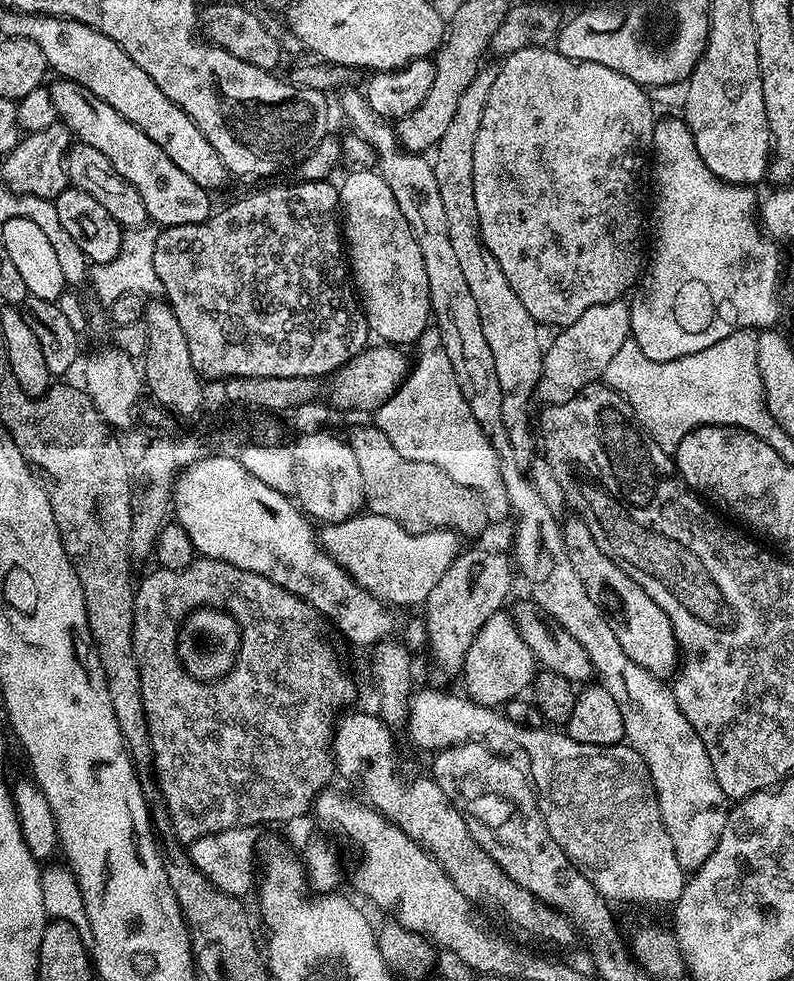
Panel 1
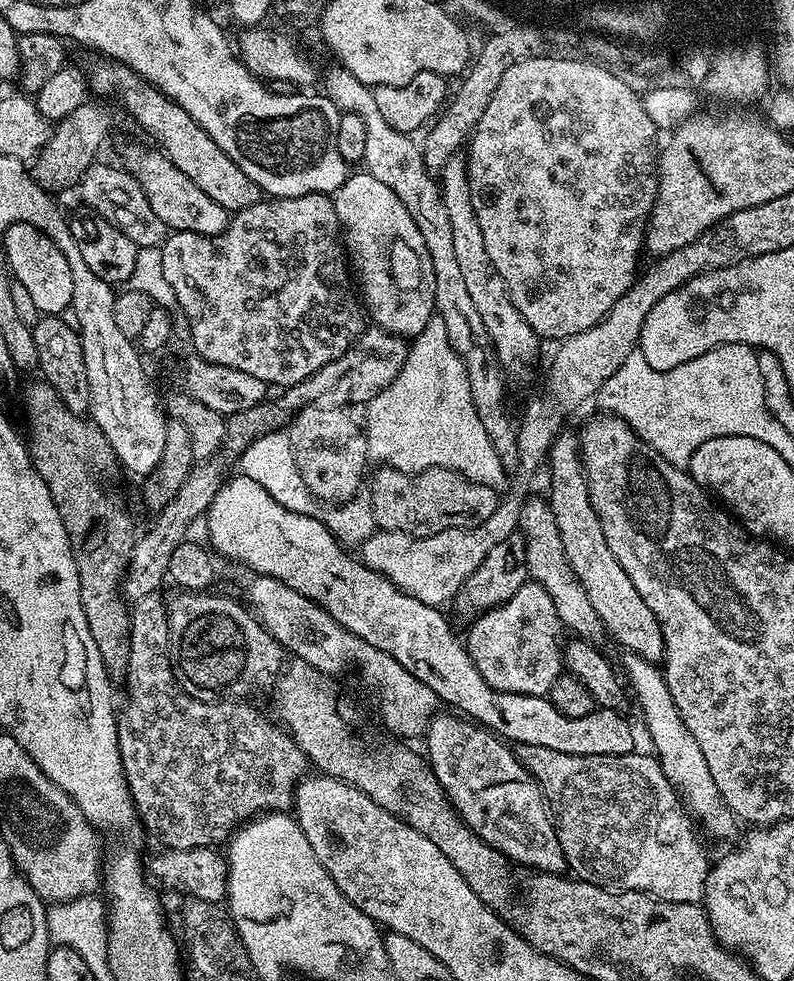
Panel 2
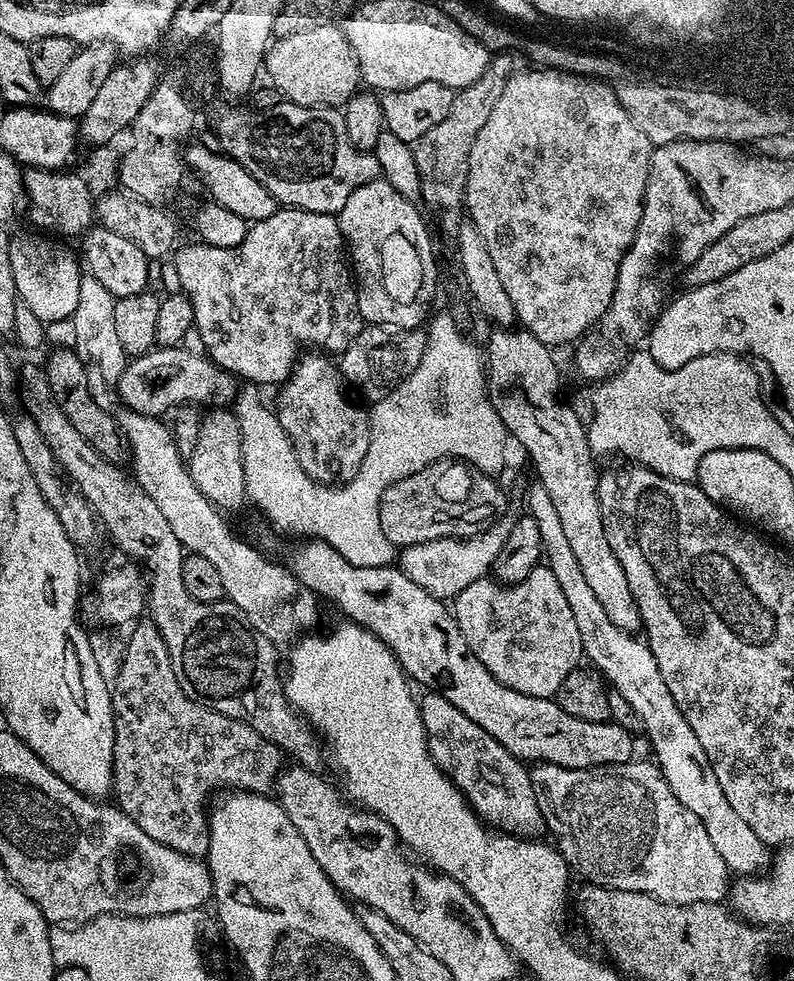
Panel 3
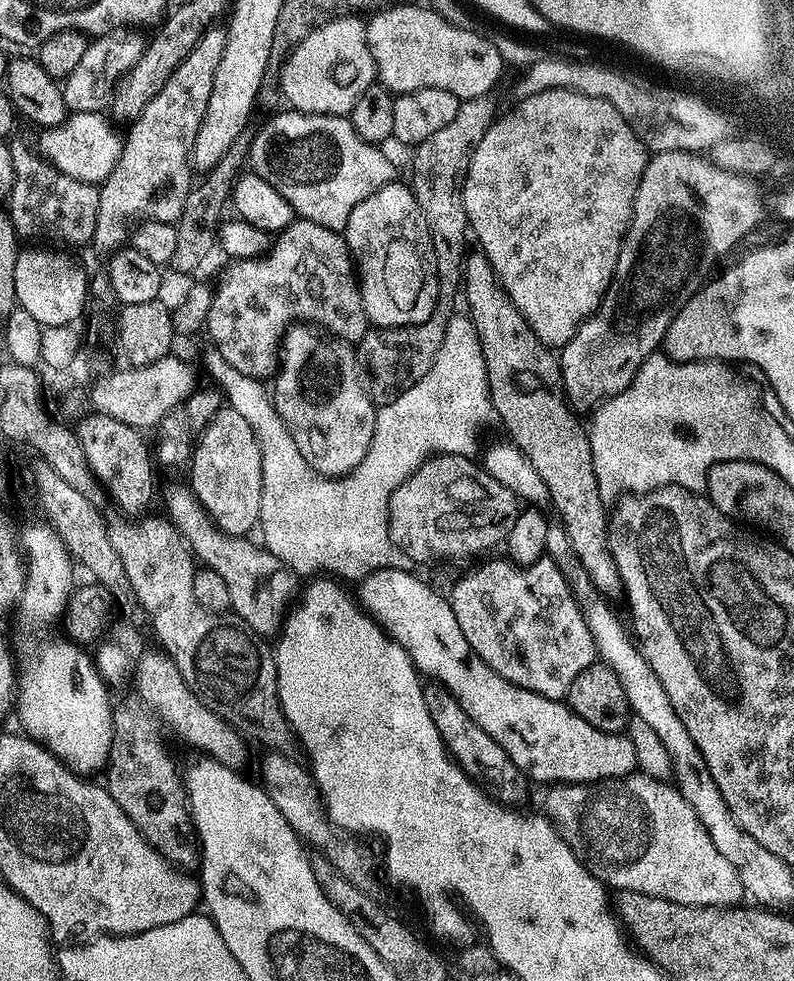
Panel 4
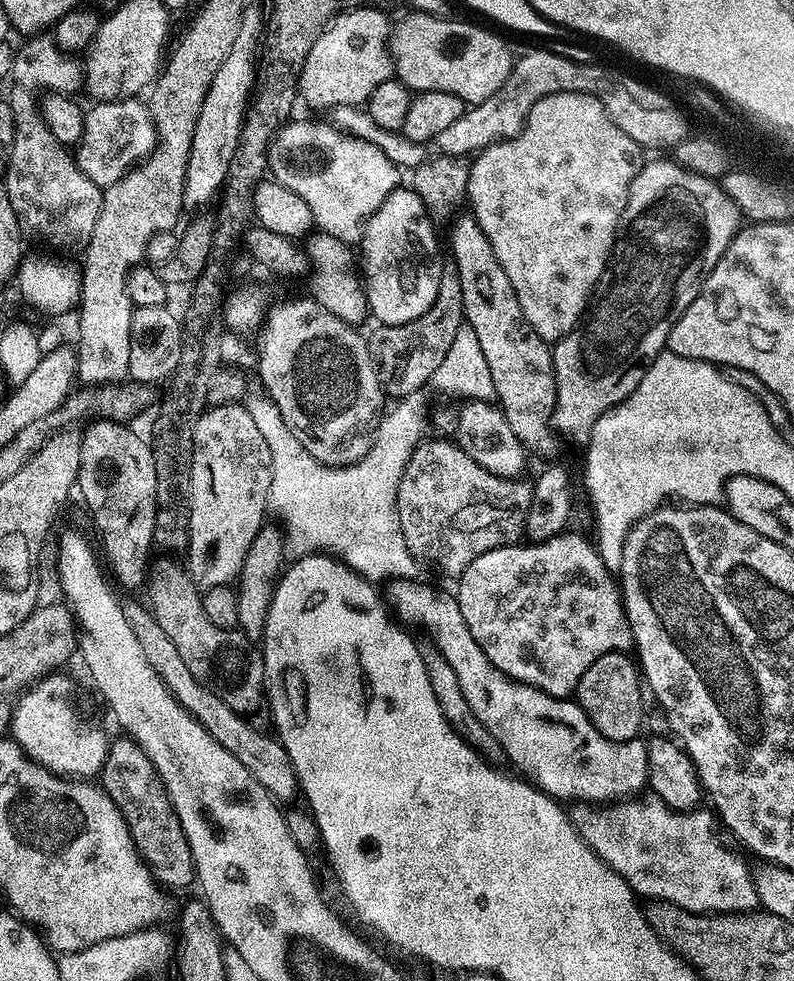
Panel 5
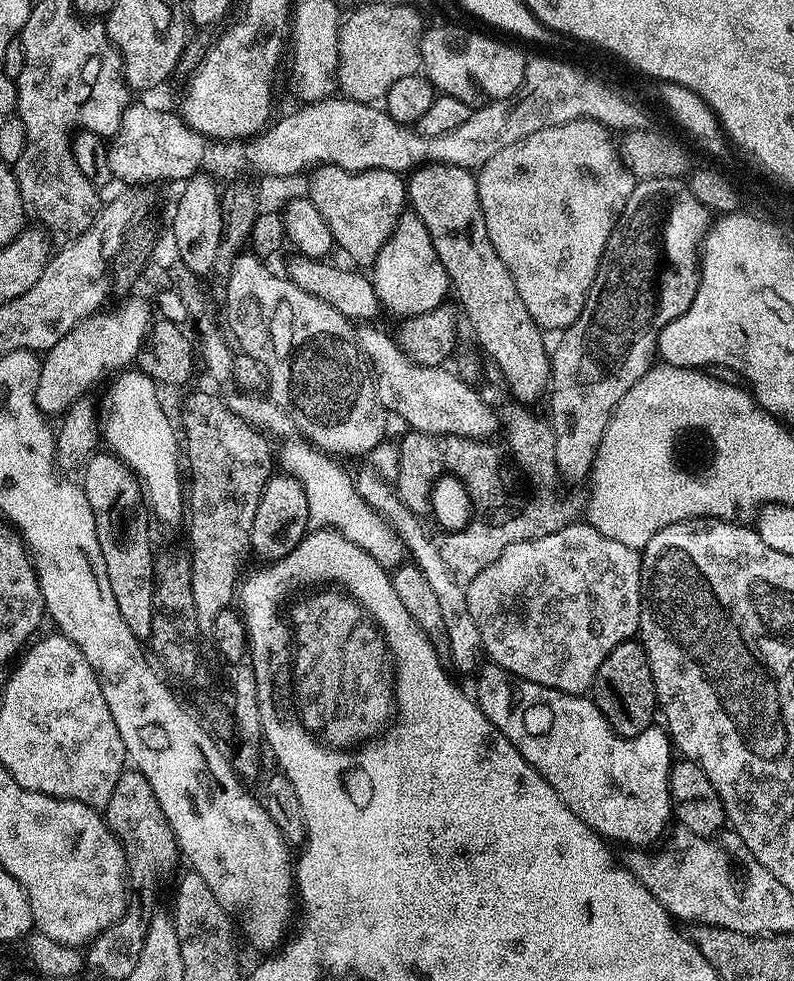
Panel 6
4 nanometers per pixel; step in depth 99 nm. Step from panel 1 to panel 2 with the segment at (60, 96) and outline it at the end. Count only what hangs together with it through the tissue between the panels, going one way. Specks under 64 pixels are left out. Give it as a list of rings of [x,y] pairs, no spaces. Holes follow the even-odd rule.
[[[132,144],[125,150],[122,164],[127,172],[136,177],[154,214],[165,223],[168,230],[207,236],[216,236],[226,230],[230,213],[202,194],[202,190],[198,190],[198,186],[194,186],[194,182],[190,182],[190,178],[182,174],[182,170],[178,170],[178,166],[174,166],[174,162],[170,162],[163,152],[147,152],[142,145]]]

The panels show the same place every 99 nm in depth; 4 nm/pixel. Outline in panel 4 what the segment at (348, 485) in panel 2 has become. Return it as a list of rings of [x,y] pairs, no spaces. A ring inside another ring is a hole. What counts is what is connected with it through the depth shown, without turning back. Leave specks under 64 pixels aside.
[[[311,322],[293,323],[291,327],[285,331],[282,347],[278,352],[278,371],[274,376],[274,381],[276,380],[276,388],[274,384],[274,403],[278,410],[278,414],[282,418],[282,422],[290,430],[290,434],[298,446],[298,450],[302,454],[302,458],[306,458],[306,462],[309,466],[325,478],[339,478],[354,471],[362,462],[362,458],[366,458],[366,454],[370,450],[370,442],[374,438],[377,405],[372,402],[370,389],[366,383],[366,376],[362,371],[361,364],[362,361],[358,355],[357,349],[354,347],[353,341],[343,340],[341,336],[335,336],[331,332]]]

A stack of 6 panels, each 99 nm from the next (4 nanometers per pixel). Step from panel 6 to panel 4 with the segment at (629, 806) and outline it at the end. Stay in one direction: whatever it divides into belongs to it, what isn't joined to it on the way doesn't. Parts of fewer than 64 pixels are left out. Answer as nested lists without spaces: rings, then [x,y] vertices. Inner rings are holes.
[[[380,568],[359,581],[358,600],[365,612],[388,633],[391,639],[402,645],[412,659],[416,671],[433,681],[440,683],[446,690],[454,694],[454,698],[470,714],[470,718],[514,762],[516,769],[525,777],[537,780],[543,786],[557,784],[599,784],[605,780],[618,780],[621,776],[629,776],[637,771],[636,751],[629,742],[627,735],[603,732],[590,722],[582,719],[573,712],[567,703],[551,700],[520,688],[514,682],[502,678],[498,670],[494,670],[481,656],[475,655],[471,646],[466,642],[466,634],[462,634],[462,626],[458,626],[458,618],[454,618],[452,601],[447,595],[435,592],[424,580],[419,580],[408,568]]]

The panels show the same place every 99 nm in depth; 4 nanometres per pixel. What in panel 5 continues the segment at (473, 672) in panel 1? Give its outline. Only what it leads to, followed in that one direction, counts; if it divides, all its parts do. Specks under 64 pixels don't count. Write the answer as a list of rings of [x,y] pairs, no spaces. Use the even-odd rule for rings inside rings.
[[[561,534],[539,542],[521,542],[509,544],[506,548],[486,550],[486,554],[478,554],[478,558],[474,558],[474,562],[470,562],[470,566],[466,566],[466,570],[458,578],[457,584],[460,585],[454,589],[456,601],[462,610],[462,618],[466,618],[466,626],[470,626],[470,634],[474,634],[474,642],[478,642],[478,646],[482,646],[486,658],[490,658],[490,662],[494,662],[494,666],[498,666],[498,670],[505,672],[511,680],[519,680],[522,684],[529,684],[542,689],[546,694],[561,698],[571,697],[575,693],[582,674],[586,674],[586,670],[590,670],[590,666],[595,660],[602,658],[602,654],[628,652],[633,647],[632,627],[624,609],[622,589],[613,569],[604,565],[599,551],[591,539],[583,540],[580,536],[568,535]]]

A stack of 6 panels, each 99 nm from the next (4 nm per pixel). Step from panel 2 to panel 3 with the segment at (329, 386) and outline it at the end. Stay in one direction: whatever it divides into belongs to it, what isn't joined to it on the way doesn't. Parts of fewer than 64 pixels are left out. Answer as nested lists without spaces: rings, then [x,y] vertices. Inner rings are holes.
[[[368,324],[360,331],[358,338],[350,342],[346,351],[339,353],[338,367],[341,377],[353,384],[368,402],[386,398],[422,362],[422,354],[428,341],[427,331],[418,328],[390,328],[383,324]]]

